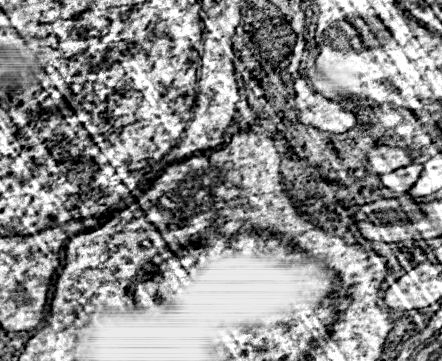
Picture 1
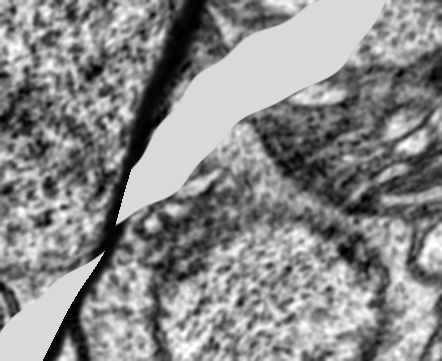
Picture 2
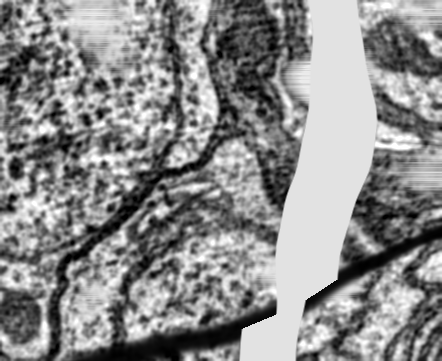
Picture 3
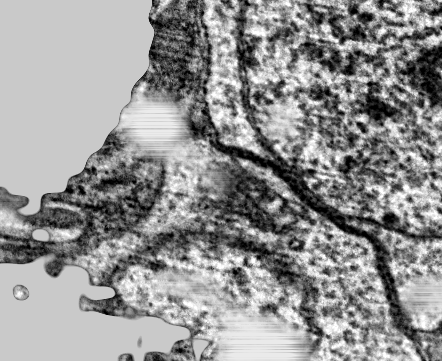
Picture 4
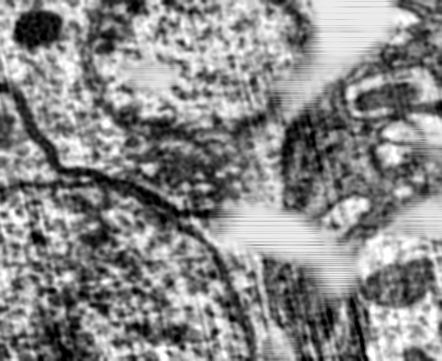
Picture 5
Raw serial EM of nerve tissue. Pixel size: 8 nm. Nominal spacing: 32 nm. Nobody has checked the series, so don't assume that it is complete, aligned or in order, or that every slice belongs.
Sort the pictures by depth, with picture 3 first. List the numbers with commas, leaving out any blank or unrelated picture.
3, 2, 5, 1, 4

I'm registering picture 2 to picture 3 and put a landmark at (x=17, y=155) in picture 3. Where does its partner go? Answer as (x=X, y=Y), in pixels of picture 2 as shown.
(x=50, y=174)

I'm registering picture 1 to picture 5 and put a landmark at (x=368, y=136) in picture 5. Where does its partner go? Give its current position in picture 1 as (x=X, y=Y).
(x=374, y=182)

